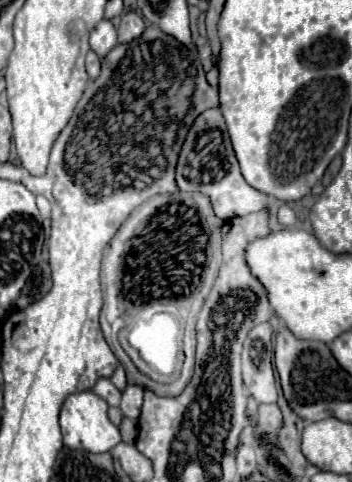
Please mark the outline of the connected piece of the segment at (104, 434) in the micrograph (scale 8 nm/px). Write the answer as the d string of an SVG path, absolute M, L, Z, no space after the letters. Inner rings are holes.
M93 390L75 392L67 396L59 418L65 446L73 450L83 448L87 452L109 452L113 446L117 446L121 442L121 434L119 434L119 428L109 420L107 408L109 408L107 402L101 396L97 396Z

